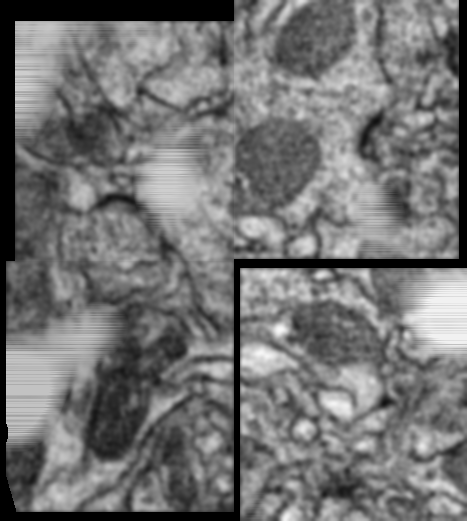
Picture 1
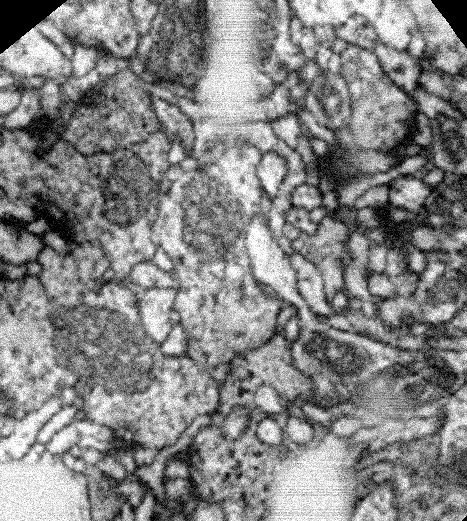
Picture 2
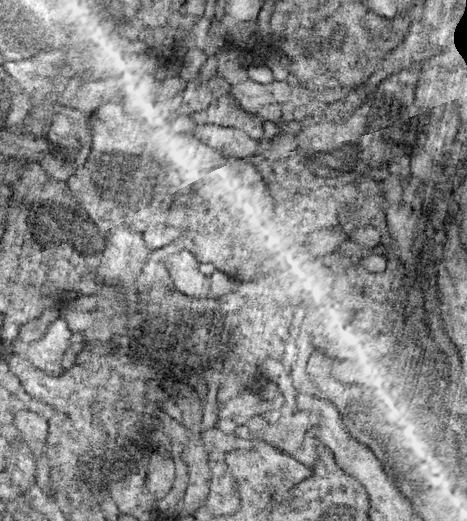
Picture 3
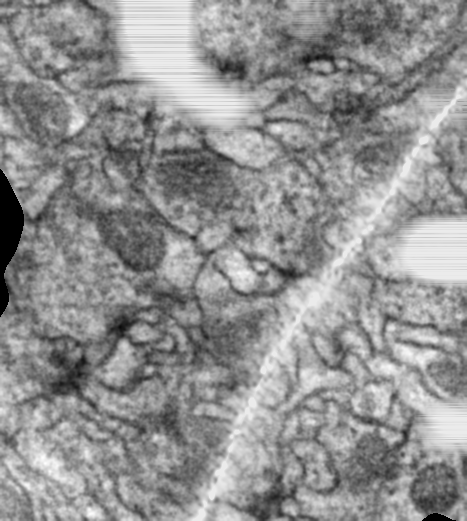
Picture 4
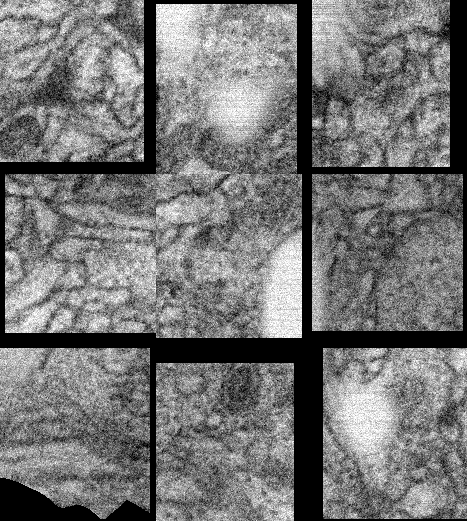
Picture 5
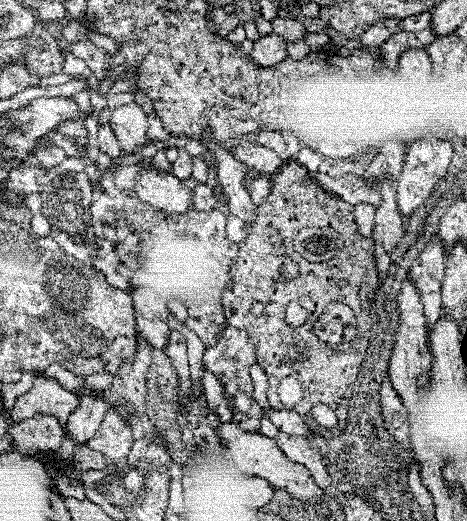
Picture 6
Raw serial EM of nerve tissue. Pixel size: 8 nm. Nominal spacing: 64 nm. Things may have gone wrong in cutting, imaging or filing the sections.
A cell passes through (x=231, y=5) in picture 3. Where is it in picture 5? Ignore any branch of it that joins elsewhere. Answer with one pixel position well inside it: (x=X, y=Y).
(x=463, y=359)

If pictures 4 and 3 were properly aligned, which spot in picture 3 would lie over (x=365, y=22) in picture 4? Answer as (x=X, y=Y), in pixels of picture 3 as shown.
(x=309, y=38)

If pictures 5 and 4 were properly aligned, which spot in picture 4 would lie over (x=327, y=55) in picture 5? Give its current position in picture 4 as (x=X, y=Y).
(x=29, y=176)

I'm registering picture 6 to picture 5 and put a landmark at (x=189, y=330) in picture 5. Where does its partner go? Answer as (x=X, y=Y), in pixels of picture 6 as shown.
(x=269, y=286)

